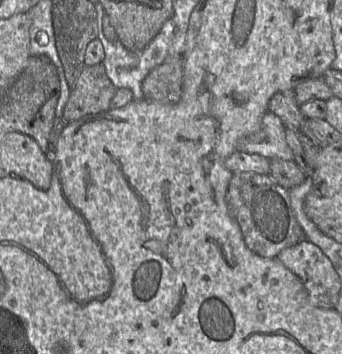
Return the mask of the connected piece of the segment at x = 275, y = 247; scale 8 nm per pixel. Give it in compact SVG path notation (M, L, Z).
M232 172L226 202L230 214L238 223L247 247L255 254L274 258L283 249L307 240L298 223L289 196L289 190L270 175L254 172Z

